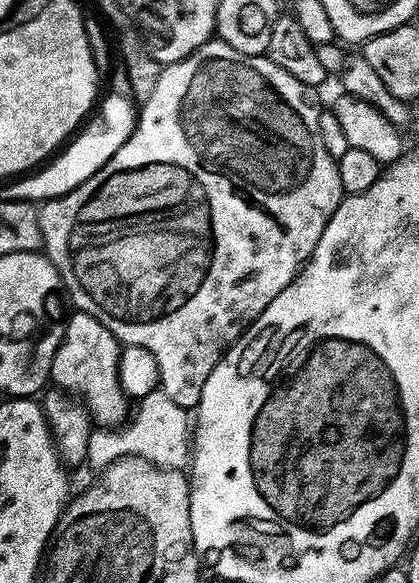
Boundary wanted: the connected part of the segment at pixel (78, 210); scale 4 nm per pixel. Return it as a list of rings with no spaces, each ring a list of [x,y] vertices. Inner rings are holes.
[[[213,37],[201,45],[201,49],[189,53],[189,57],[164,66],[149,101],[138,108],[135,130],[105,166],[77,185],[77,189],[58,195],[56,199],[48,199],[38,208],[43,234],[42,250],[62,277],[70,302],[72,299],[78,310],[101,321],[101,325],[112,331],[120,344],[128,347],[141,345],[149,349],[149,353],[157,357],[159,386],[173,405],[198,408],[201,389],[205,389],[205,381],[209,381],[209,373],[213,373],[217,361],[221,361],[227,348],[243,336],[248,325],[266,309],[269,301],[293,282],[303,264],[311,258],[329,217],[333,217],[337,205],[345,197],[341,177],[337,173],[337,160],[329,157],[325,145],[321,145],[321,111],[315,108],[311,95],[309,88],[297,81],[293,73],[285,73],[281,65],[266,55],[237,53],[233,45]]]

